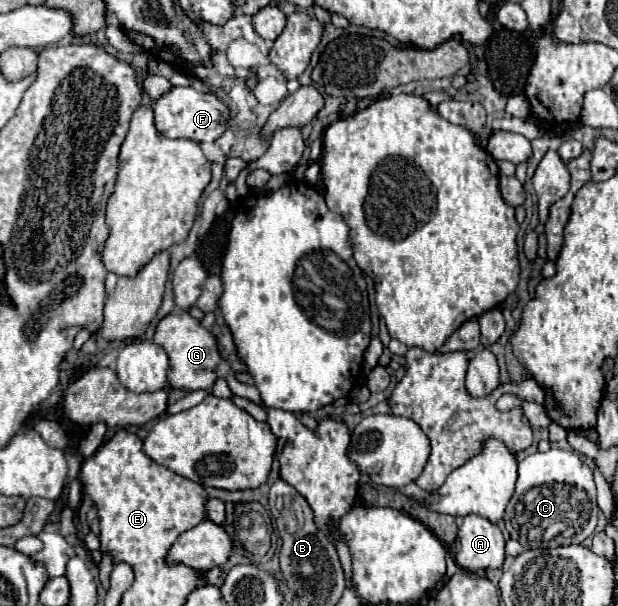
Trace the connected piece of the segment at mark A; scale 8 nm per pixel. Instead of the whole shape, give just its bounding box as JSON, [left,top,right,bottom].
[453,515,505,571]

